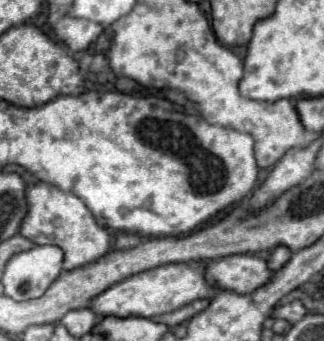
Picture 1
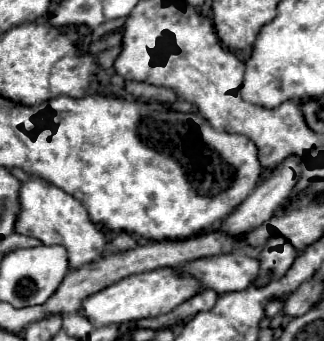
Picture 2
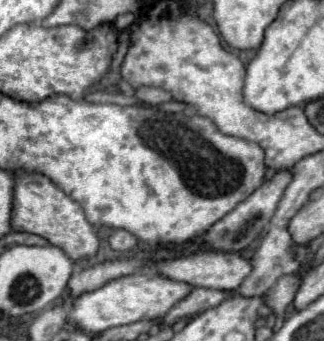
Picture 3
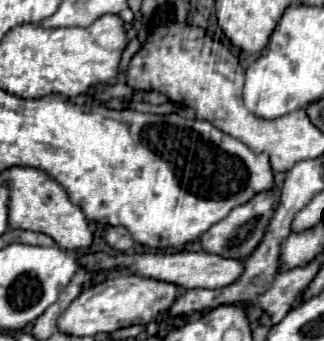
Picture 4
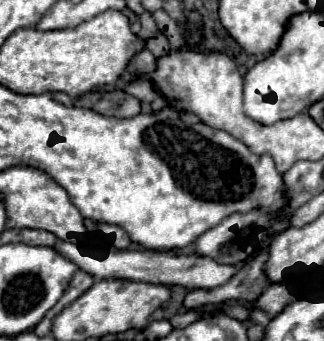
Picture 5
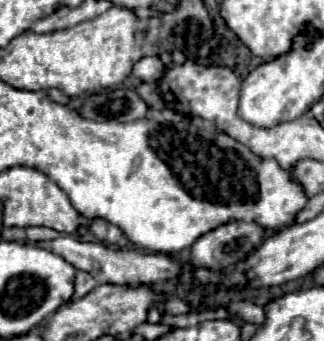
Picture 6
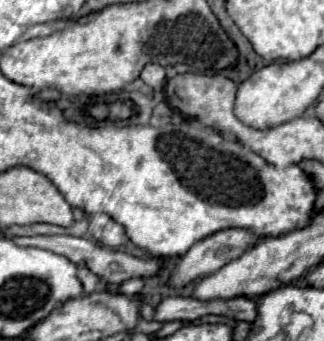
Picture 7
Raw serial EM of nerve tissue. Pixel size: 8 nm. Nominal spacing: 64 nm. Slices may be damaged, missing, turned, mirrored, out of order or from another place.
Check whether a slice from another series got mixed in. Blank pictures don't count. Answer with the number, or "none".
none

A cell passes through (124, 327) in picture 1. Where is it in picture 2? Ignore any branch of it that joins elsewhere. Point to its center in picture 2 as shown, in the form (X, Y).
(141, 336)

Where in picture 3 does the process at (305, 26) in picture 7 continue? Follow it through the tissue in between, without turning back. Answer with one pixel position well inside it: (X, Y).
(248, 0)

